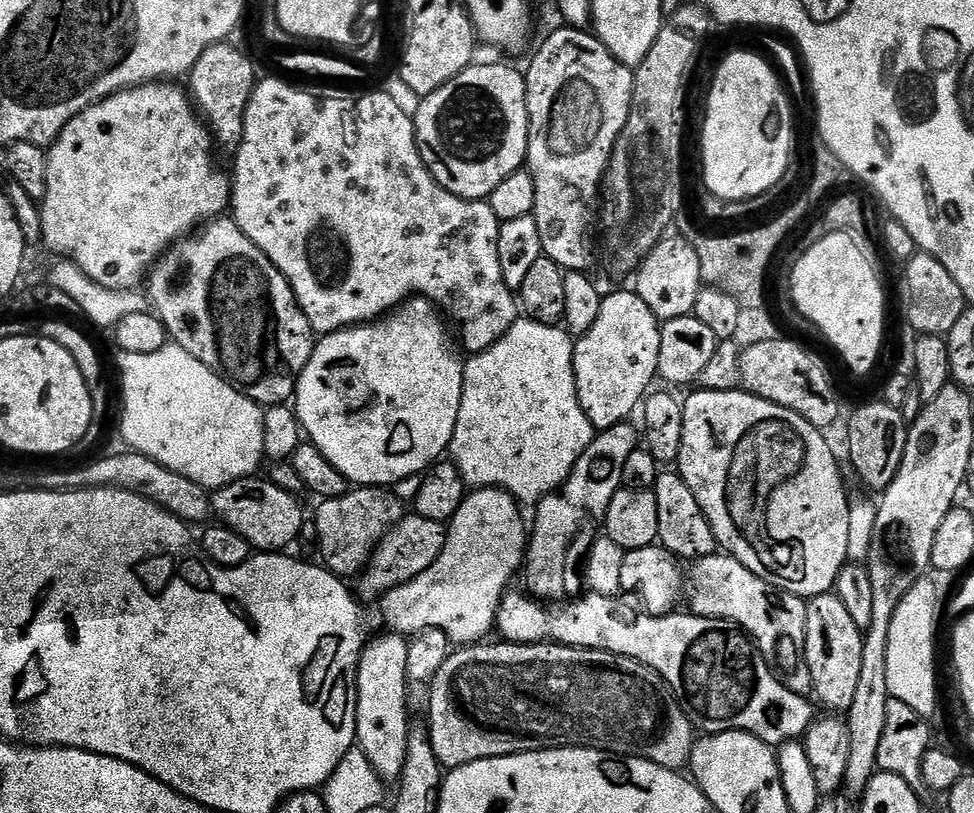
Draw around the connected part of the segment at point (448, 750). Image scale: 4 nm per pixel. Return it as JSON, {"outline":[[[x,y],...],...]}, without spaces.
{"outline":[[[442,662],[442,666],[431,676],[428,692],[428,728],[429,742],[432,743],[433,752],[439,765],[451,770],[462,764],[469,764],[482,758],[502,756],[509,751],[508,740],[504,736],[494,736],[488,732],[480,732],[472,722],[476,720],[468,708],[458,700],[450,698],[450,662]]]}

